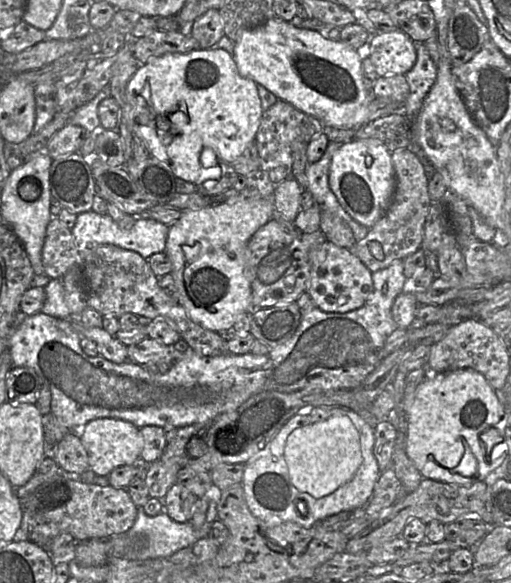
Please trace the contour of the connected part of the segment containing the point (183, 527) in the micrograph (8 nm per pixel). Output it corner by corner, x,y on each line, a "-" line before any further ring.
138,507
135,523
129,533
144,538
142,557
138,557
138,560
146,560
169,557
201,538
209,537
210,527
209,523
195,528
190,521
176,522
165,511
149,516
142,507

